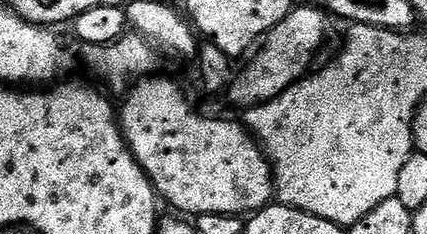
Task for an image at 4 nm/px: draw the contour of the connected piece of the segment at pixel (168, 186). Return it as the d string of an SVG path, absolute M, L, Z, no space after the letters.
M146 79L128 90L129 98L119 109L119 128L125 144L141 164L141 170L162 198L165 197L181 215L199 213L231 213L252 215L274 200L273 171L260 145L247 132L244 124L233 121L212 121L189 110L181 89L173 81Z

